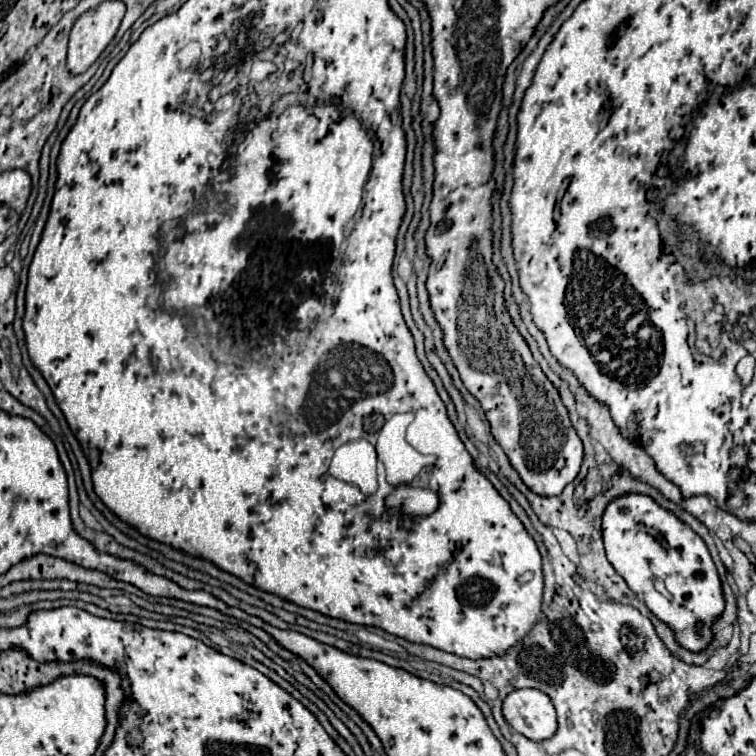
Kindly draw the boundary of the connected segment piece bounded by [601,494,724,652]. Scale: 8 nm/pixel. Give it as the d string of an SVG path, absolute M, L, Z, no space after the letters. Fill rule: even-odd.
M622 494L614 498L602 517L602 538L606 556L614 570L626 580L628 588L666 622L680 646L700 652L710 642L710 626L714 616L722 614L724 598L716 566L702 538L670 510L658 506L650 496ZM652 578L662 578L670 598L654 590Z

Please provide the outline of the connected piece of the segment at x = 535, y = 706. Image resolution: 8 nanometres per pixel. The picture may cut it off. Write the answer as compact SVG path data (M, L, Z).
M534 688L514 690L504 698L506 722L530 740L546 740L556 732L556 712L550 698Z

